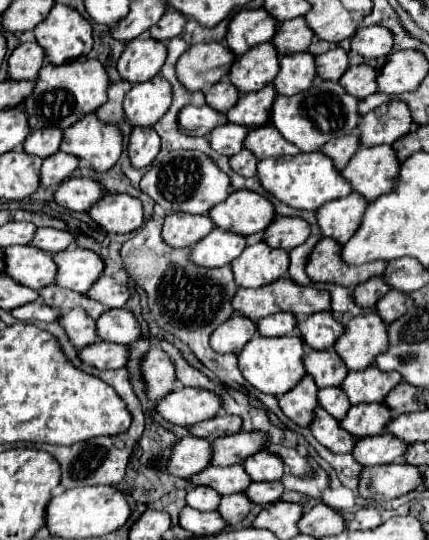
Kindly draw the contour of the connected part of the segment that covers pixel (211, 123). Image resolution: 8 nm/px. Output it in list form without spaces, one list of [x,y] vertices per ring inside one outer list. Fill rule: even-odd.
[[[186,105],[180,115],[178,115],[178,123],[180,127],[190,133],[190,135],[208,135],[210,129],[228,123],[226,117],[218,111],[214,111],[212,107],[204,105],[204,107],[194,107],[194,105]]]

